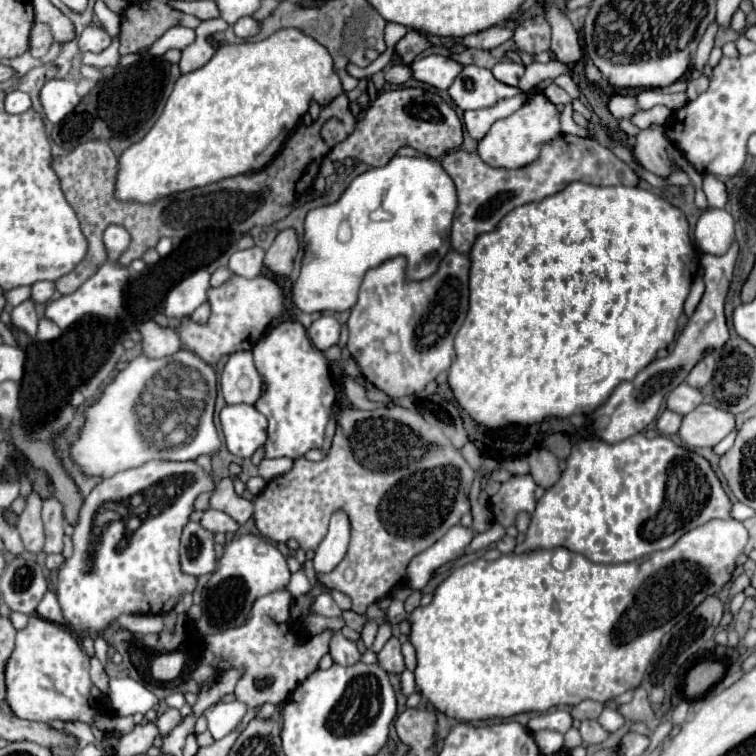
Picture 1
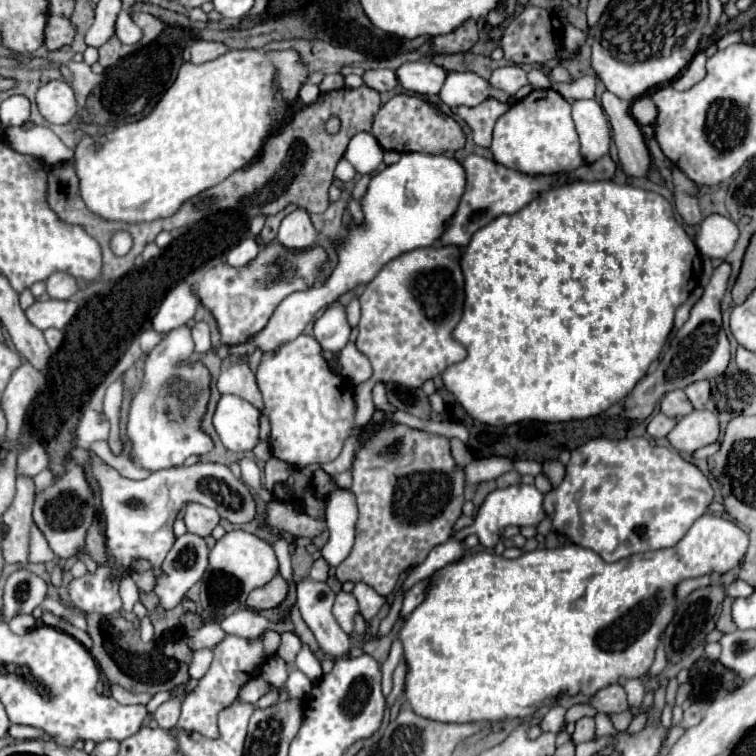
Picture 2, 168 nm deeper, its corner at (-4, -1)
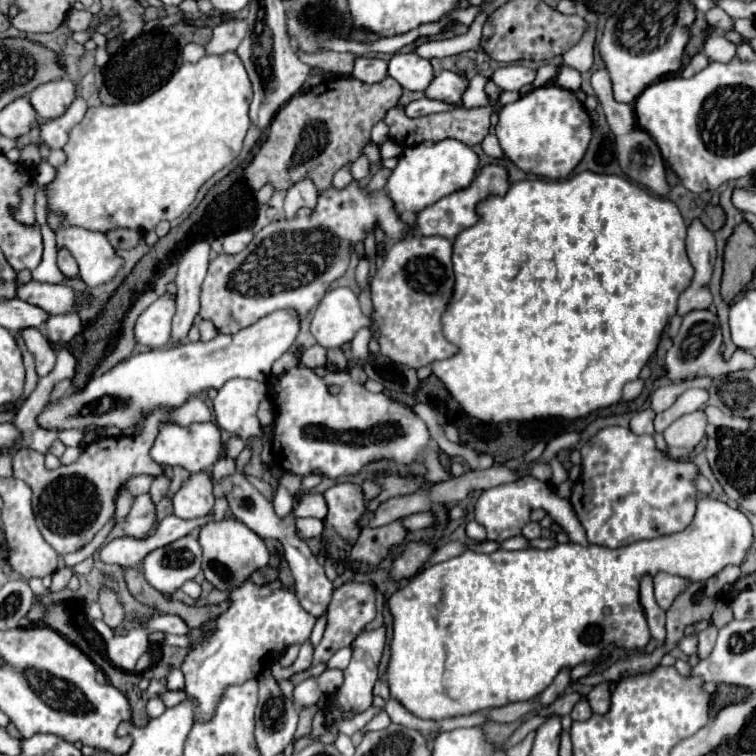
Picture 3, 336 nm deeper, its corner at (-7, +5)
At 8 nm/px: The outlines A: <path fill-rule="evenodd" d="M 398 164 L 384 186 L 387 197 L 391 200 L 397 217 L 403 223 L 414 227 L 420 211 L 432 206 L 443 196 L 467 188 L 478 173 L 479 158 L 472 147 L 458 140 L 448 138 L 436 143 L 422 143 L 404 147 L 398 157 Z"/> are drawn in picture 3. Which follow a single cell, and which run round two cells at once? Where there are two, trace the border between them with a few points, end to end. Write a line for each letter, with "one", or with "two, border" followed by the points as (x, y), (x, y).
A: one

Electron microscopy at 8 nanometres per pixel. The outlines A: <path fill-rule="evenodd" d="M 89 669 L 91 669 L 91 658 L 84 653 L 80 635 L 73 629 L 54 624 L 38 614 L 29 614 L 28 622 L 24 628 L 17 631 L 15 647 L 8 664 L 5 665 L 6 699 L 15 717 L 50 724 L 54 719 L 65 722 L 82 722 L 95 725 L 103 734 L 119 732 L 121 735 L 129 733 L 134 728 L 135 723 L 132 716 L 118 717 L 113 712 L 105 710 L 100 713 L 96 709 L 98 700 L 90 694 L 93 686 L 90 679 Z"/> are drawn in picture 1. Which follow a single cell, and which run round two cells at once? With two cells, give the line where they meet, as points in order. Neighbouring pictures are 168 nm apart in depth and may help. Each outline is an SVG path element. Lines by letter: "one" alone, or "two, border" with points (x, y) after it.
A: one

